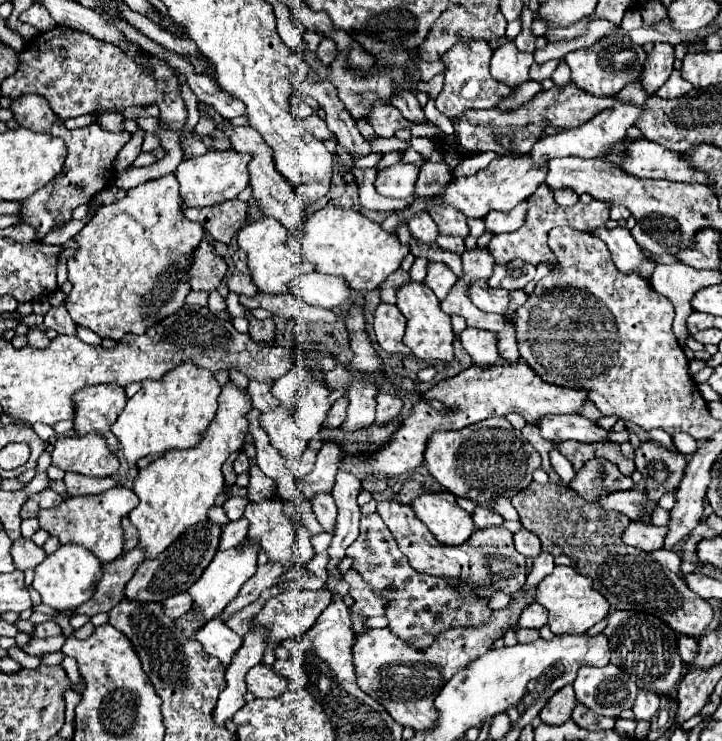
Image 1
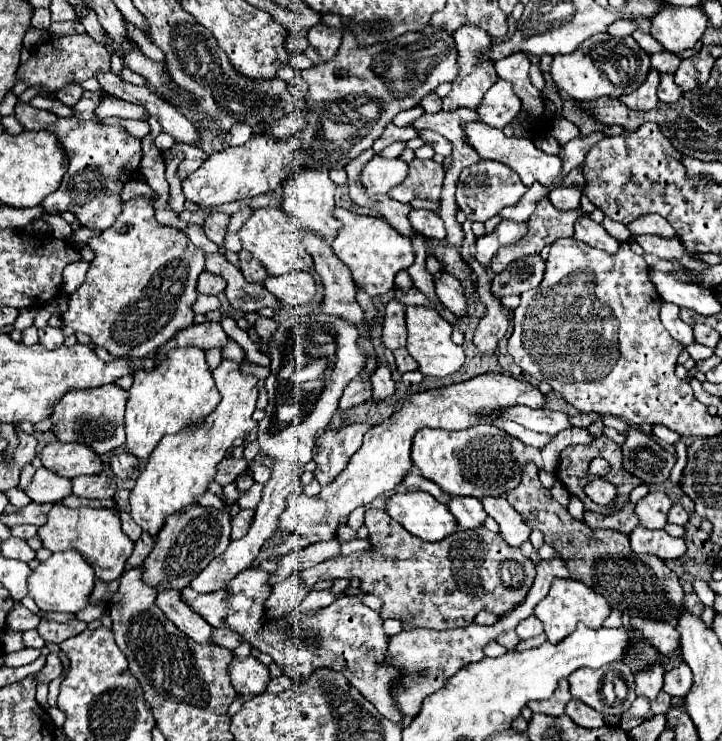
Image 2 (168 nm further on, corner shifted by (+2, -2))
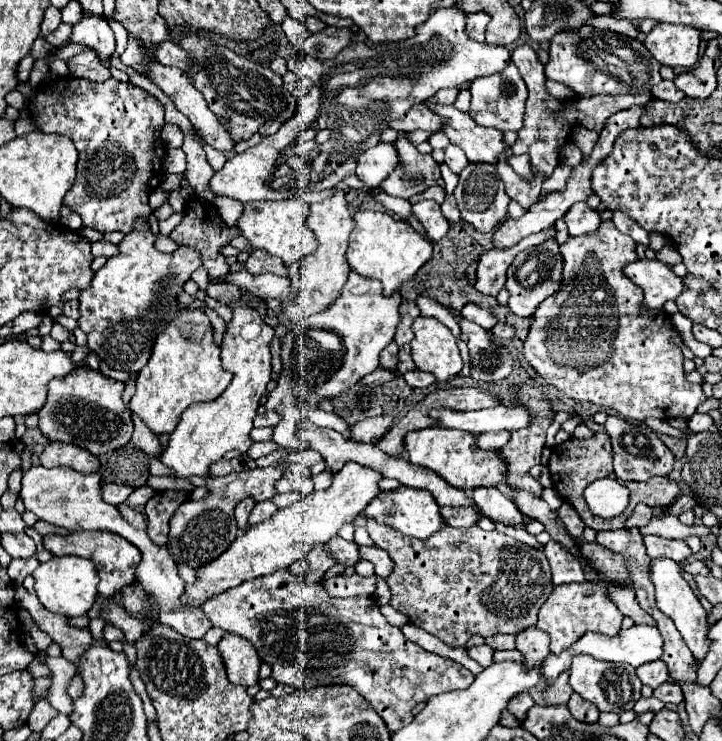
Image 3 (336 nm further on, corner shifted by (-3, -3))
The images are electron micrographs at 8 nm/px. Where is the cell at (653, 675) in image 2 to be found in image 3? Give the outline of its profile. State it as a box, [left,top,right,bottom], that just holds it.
[636,661,668,689]

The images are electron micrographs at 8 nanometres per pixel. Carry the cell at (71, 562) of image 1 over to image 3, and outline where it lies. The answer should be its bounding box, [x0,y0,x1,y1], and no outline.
[32,557,98,617]

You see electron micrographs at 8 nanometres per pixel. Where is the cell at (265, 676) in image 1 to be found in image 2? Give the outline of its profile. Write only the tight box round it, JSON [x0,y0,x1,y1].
[229,656,271,696]

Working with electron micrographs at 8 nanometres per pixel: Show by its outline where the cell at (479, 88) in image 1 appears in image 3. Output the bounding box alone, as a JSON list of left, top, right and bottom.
[466,11,490,41]

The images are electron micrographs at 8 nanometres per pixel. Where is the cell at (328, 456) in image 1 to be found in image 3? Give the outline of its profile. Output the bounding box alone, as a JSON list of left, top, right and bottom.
[352,415,394,443]

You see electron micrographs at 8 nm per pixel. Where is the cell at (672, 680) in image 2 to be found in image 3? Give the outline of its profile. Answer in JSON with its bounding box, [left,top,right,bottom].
[654,683,682,705]

